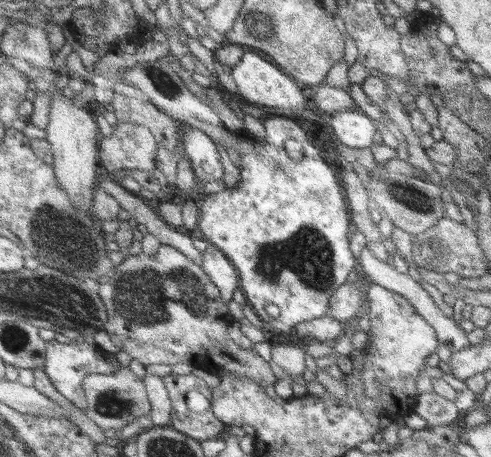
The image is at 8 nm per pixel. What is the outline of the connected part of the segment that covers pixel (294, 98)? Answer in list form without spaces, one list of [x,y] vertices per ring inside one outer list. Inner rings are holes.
[[[252,50],[246,51],[242,62],[233,69],[232,77],[239,88],[238,93],[248,104],[260,108],[267,106],[268,108],[298,111],[306,109],[308,102],[302,89],[300,89],[302,85],[298,85],[298,80],[292,79],[290,75],[286,75],[278,65],[266,61],[262,54],[252,53]]]

